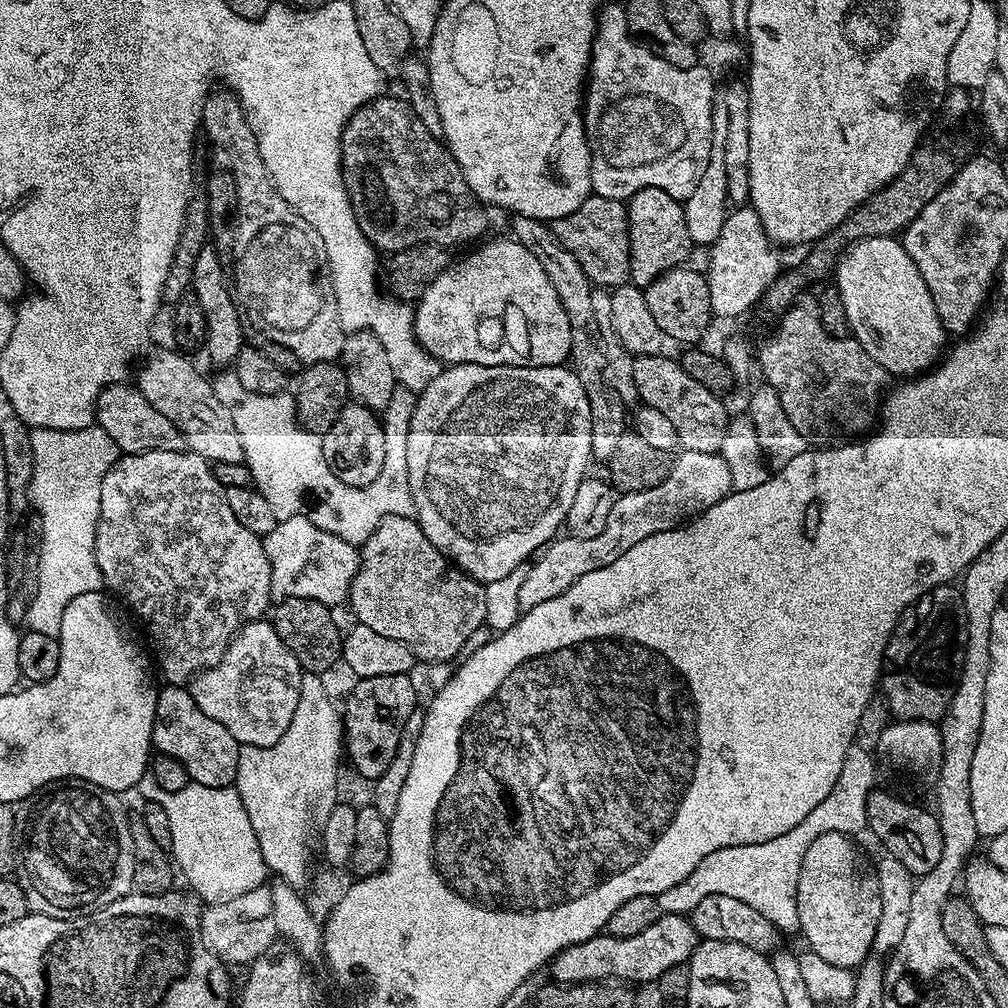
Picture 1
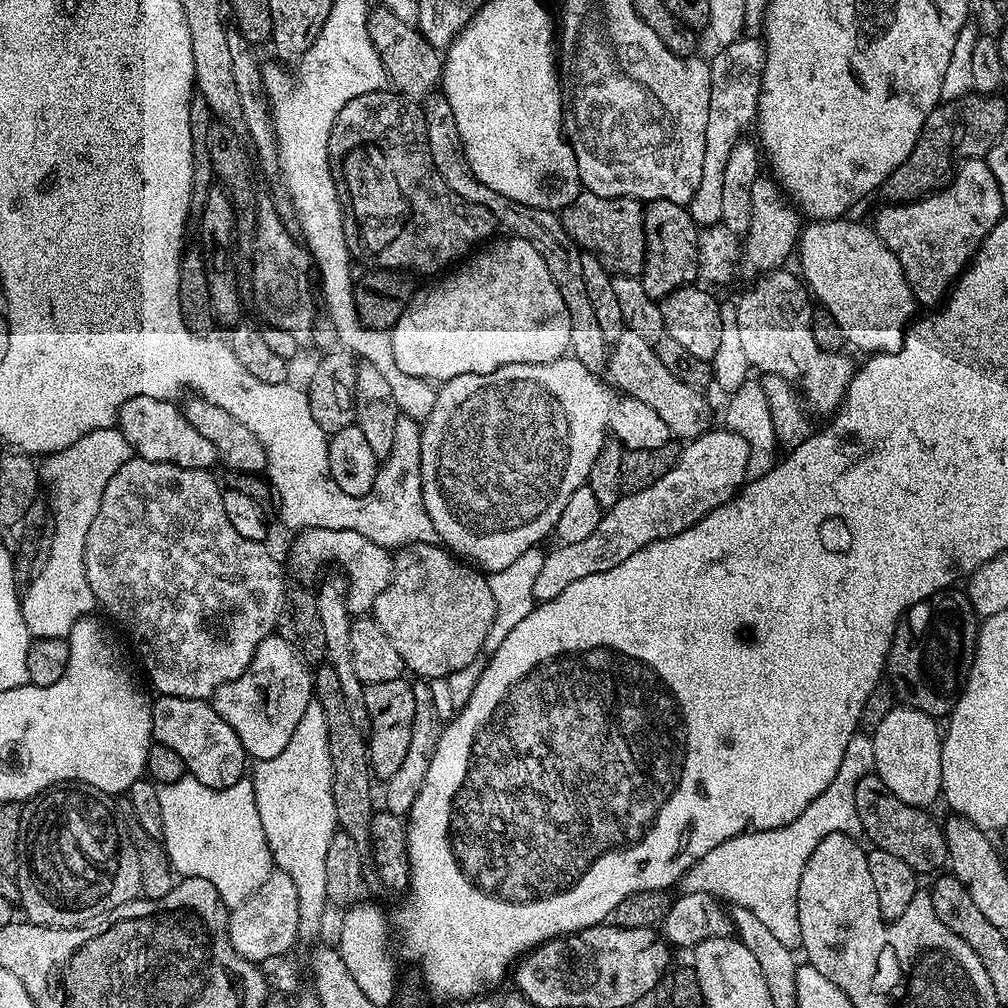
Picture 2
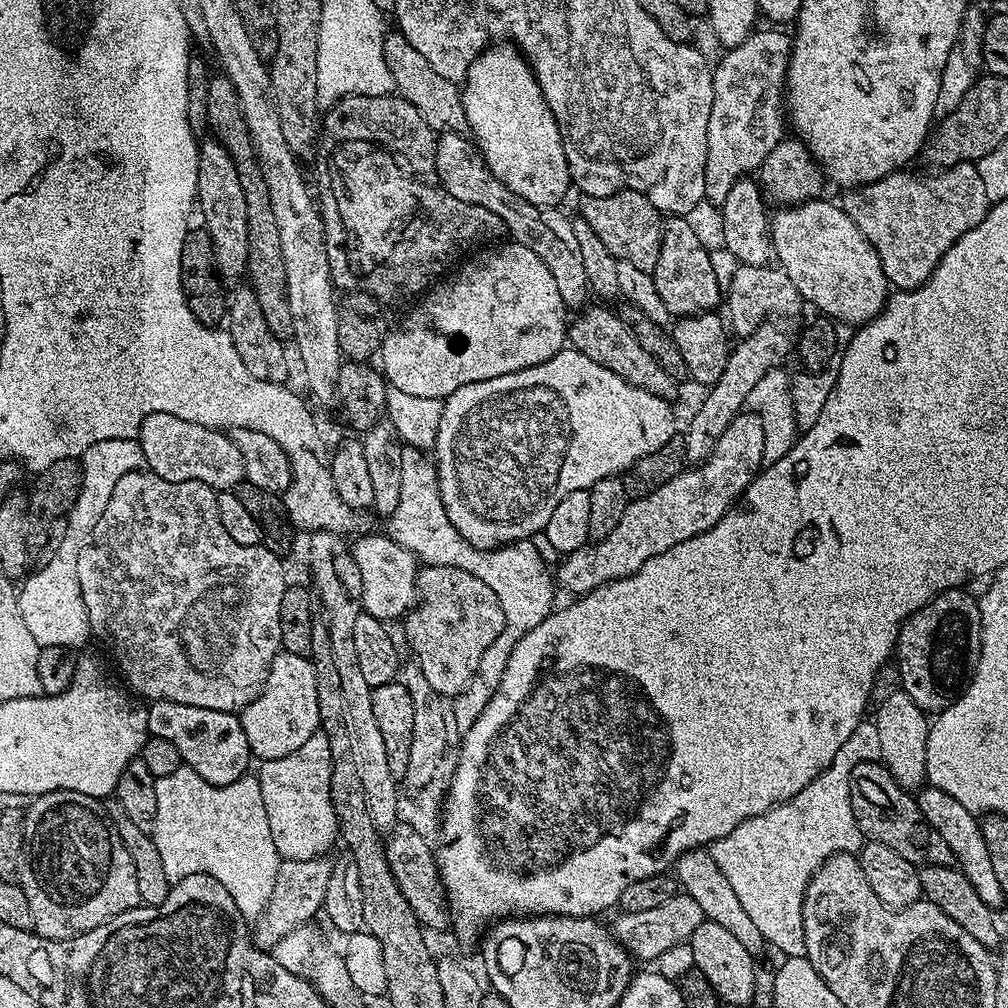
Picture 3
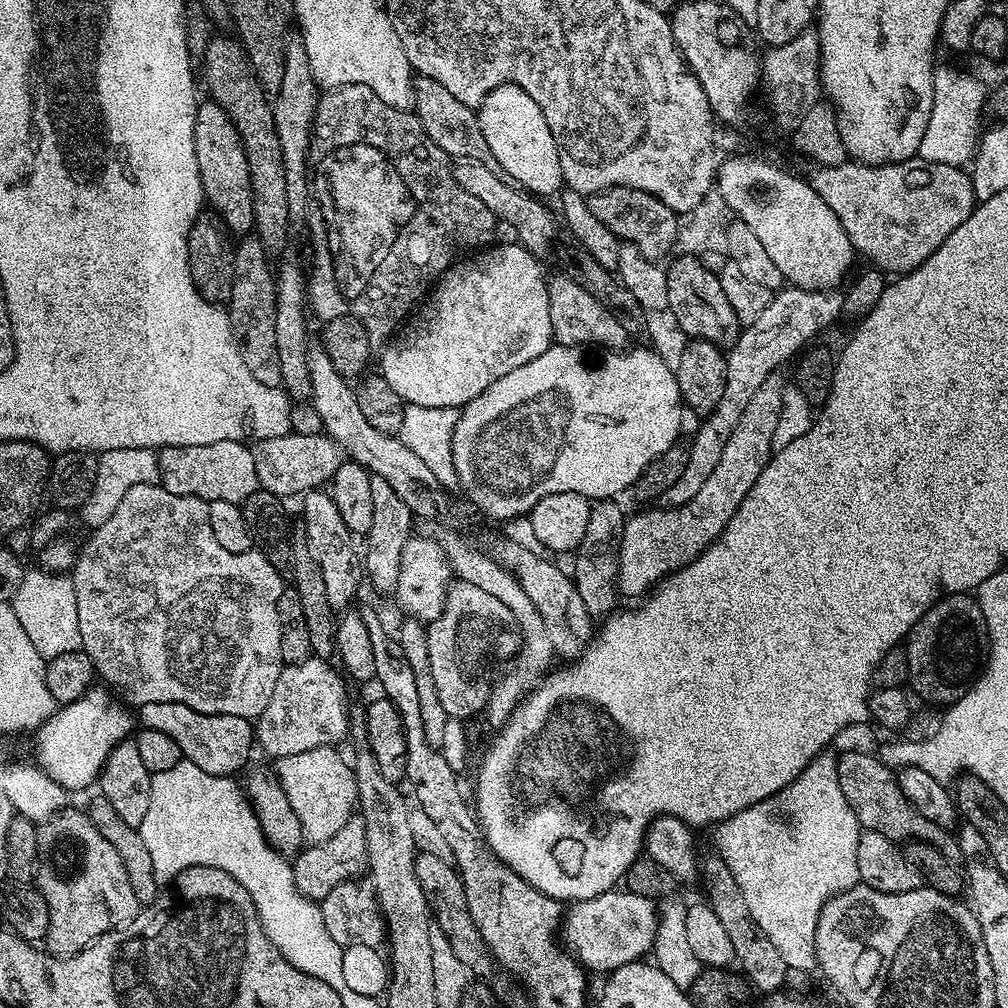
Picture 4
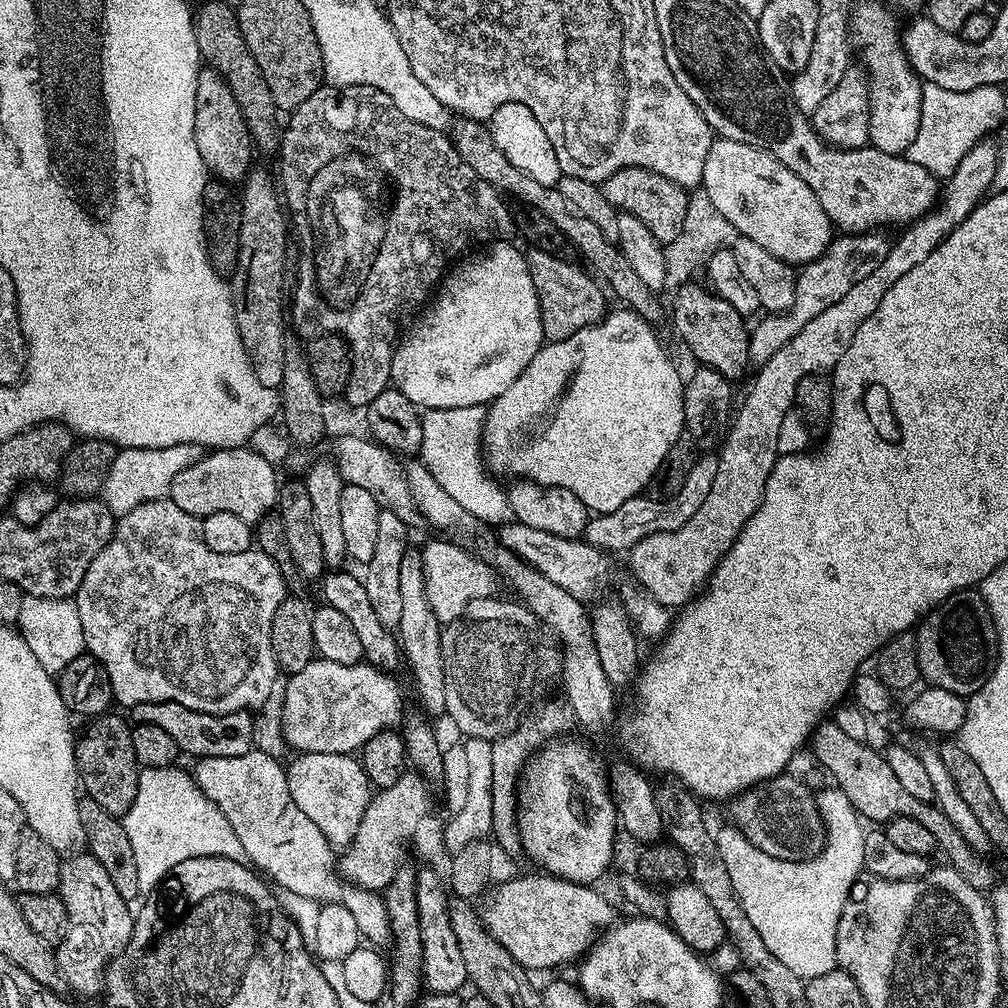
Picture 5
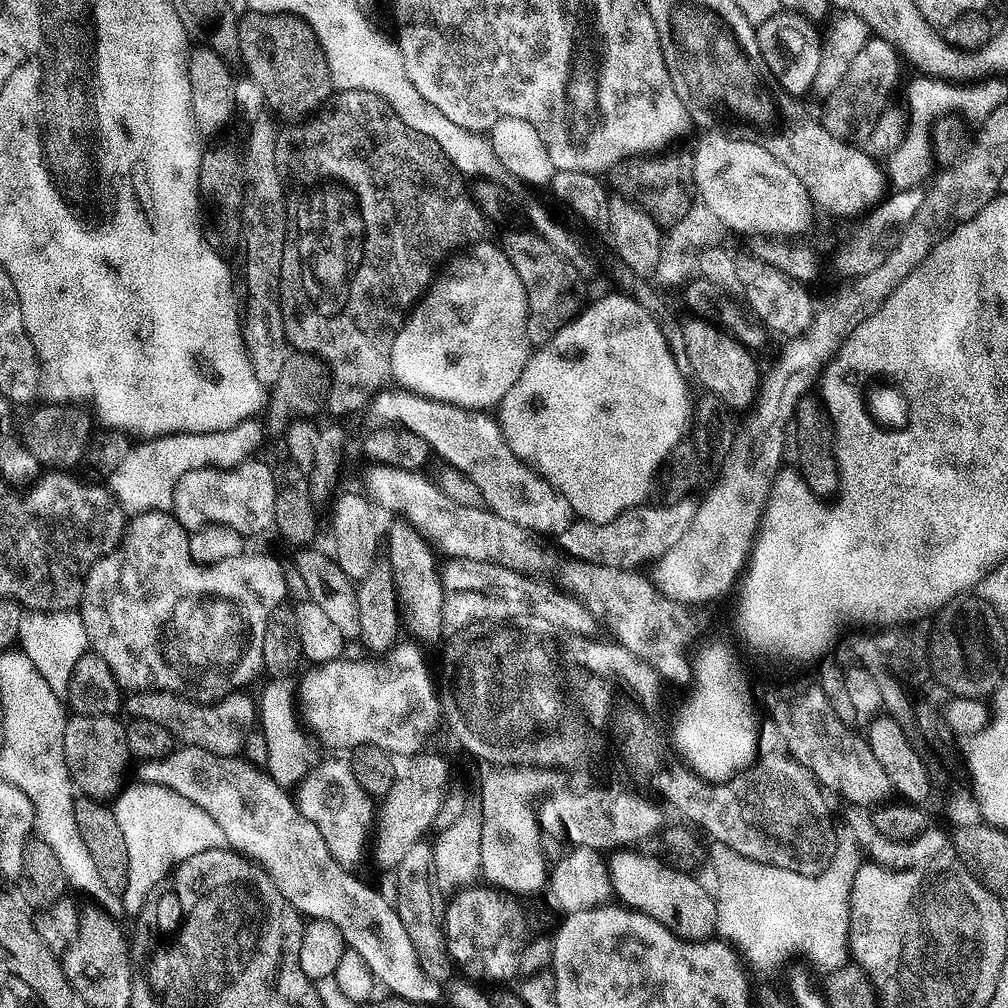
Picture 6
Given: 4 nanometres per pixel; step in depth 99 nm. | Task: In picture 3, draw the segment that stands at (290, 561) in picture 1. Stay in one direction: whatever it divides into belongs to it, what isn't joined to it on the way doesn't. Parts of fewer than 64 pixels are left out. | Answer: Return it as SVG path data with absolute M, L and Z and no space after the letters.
M387 534L381 536L355 537L351 545L354 562L358 562L358 574L362 574L362 608L365 613L379 620L399 621L401 617L412 611L418 603L416 590L416 573L418 561L416 556L394 542Z

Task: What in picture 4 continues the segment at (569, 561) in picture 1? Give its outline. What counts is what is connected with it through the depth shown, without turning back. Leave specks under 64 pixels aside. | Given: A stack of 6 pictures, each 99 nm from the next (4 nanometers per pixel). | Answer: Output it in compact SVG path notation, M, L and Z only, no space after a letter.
M776 374L762 382L758 394L750 398L750 406L746 406L742 418L738 418L738 426L734 426L734 434L730 434L730 442L726 442L726 450L722 450L722 462L714 466L714 474L706 478L702 490L698 490L690 502L664 508L648 506L645 512L625 519L616 575L616 587L621 597L643 597L665 576L685 568L691 560L701 556L724 533L730 518L734 518L738 506L742 506L742 498L750 494L750 486L758 482L758 474L762 474L772 459L771 442L783 412L782 391L785 387L785 381L780 381Z

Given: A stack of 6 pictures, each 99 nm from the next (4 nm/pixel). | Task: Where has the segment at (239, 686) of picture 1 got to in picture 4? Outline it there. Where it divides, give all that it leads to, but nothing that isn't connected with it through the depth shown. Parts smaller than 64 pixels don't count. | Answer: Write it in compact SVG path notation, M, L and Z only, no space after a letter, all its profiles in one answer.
M309 658L281 667L278 686L274 686L274 698L270 698L270 706L262 710L254 724L254 740L259 751L261 748L271 758L302 754L302 750L339 745L339 740L349 735L350 711L348 692L344 689L345 677L340 677L332 666L327 660Z

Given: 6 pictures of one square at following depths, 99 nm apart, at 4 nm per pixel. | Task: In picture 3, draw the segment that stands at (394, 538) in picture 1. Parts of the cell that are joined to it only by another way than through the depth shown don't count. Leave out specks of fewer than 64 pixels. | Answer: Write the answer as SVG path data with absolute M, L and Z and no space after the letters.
M450 566L421 567L416 573L416 590L419 603L402 620L408 648L436 693L441 698L456 696L472 679L477 679L482 654L502 634L502 606L486 582Z

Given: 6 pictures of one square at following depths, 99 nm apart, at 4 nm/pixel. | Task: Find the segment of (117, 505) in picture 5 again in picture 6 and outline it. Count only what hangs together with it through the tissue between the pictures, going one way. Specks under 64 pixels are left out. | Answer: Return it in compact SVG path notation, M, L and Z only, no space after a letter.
M256 418L243 420L224 432L174 432L171 436L145 439L137 448L119 457L119 464L110 475L110 490L117 500L126 502L129 513L167 513L173 507L176 487L189 472L203 468L239 468L253 455L252 448L259 446L266 433L265 425L258 421Z

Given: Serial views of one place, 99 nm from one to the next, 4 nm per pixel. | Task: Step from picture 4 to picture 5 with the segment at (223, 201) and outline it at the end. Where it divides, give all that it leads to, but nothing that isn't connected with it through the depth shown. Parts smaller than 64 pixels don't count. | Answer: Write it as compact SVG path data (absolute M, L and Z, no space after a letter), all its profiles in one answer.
M207 66L201 67L198 90L194 90L194 146L205 169L217 180L243 181L254 164L252 135L238 106L238 98L234 98L230 86L226 86L222 74Z

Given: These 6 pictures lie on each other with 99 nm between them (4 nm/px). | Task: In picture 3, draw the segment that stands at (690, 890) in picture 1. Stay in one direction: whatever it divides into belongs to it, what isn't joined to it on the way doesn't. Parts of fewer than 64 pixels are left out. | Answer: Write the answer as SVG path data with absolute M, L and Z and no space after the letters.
M871 719L861 720L854 734L834 754L834 762L810 786L770 810L746 818L726 838L718 838L710 846L714 862L738 894L751 921L765 941L785 957L803 956L806 950L802 906L806 886L816 869L835 852L856 854L866 843L850 806L850 770L858 762L879 761L881 754L878 726Z

